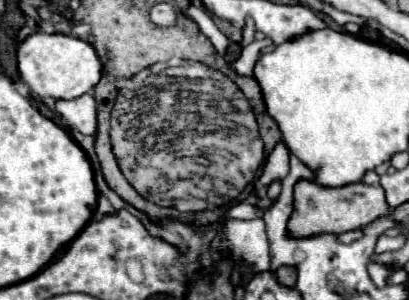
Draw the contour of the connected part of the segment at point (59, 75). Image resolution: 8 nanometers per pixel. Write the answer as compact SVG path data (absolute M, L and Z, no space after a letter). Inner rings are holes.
M36 32L18 48L18 74L28 84L30 92L40 98L72 100L90 92L98 84L102 76L102 64L94 48L80 38Z

